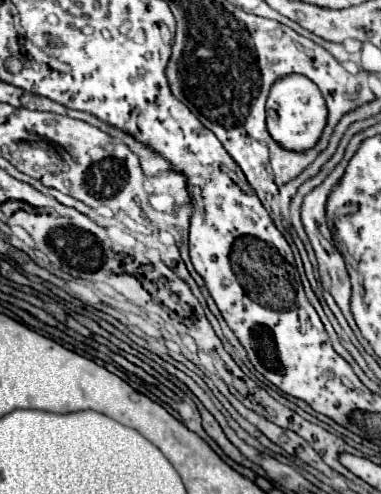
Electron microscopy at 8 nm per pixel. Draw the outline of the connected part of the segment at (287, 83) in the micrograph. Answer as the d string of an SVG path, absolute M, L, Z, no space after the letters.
M298 73L286 75L270 87L266 113L268 113L270 135L284 149L290 149L290 151L304 151L304 149L314 147L314 143L322 135L322 129L324 129L326 117L328 117L328 109L326 109L320 89L310 79L306 79L304 75L298 75Z

